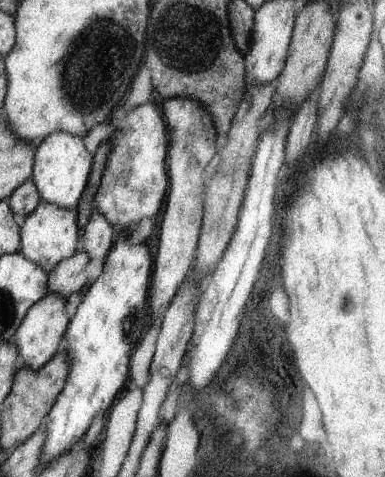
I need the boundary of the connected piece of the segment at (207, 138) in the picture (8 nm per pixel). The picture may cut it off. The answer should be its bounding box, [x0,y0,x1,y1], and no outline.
[149,98,218,325]

